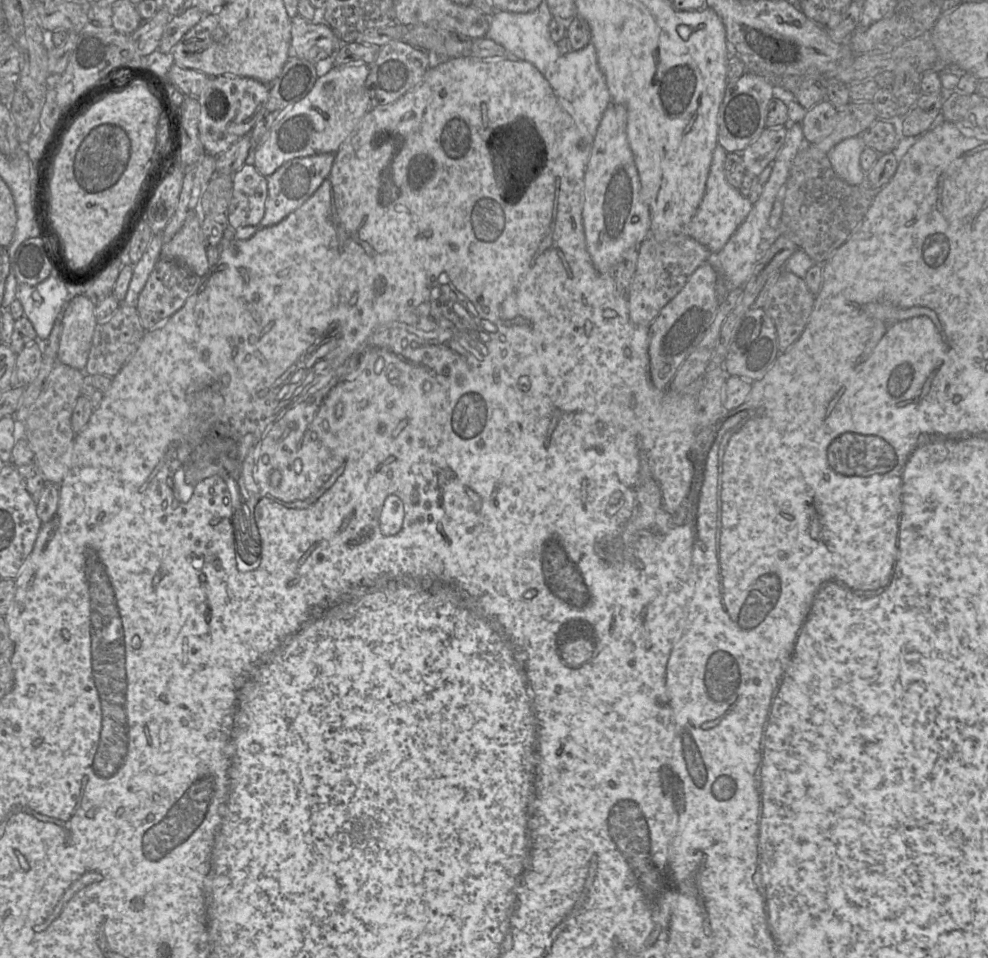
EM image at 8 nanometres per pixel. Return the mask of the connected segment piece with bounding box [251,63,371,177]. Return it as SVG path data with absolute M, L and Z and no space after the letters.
M357 63L333 67L317 78L311 91L273 124L263 142L254 149L251 163L257 171L268 177L292 159L321 153L335 154L371 109L365 88L368 74L369 65Z

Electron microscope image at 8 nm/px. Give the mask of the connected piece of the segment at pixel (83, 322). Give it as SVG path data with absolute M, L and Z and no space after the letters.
M85 294L72 296L63 311L58 362L84 371L96 325L93 301Z

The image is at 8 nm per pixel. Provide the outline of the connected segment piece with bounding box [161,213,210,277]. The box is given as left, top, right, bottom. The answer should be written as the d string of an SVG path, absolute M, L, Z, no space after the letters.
M201 213L189 217L174 237L162 245L161 259L178 261L198 277L205 277L210 266L201 224Z

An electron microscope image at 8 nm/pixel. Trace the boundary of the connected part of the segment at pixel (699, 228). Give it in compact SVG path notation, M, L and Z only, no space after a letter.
M718 143L713 152L704 196L695 215L685 227L685 234L704 245L712 255L717 254L725 246L752 208L749 198L731 186L726 179L724 172L726 154L724 147Z

